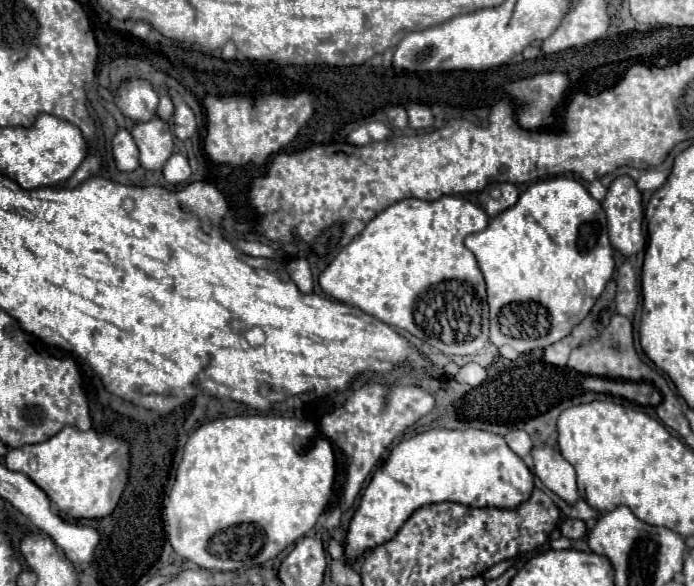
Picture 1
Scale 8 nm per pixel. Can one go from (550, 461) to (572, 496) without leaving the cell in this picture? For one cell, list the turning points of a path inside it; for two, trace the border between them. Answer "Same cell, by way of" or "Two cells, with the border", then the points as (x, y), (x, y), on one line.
Same cell, by way of (570, 487)

